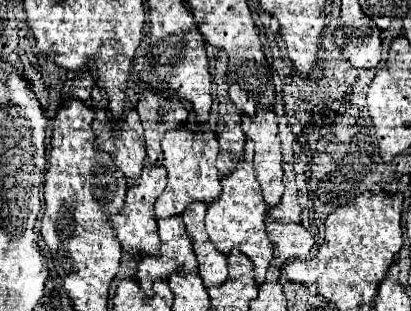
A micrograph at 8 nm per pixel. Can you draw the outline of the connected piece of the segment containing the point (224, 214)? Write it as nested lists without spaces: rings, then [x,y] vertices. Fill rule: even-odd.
[[[248,140],[244,146],[244,160],[236,166],[236,170],[232,174],[222,178],[220,198],[208,204],[206,232],[218,252],[228,254],[232,248],[236,248],[242,254],[246,254],[254,264],[254,272],[256,272],[254,282],[256,282],[256,286],[262,286],[262,282],[266,278],[266,268],[272,260],[272,246],[268,242],[266,228],[264,228],[264,218],[266,218],[268,206],[260,194],[260,182],[256,178],[252,158],[254,158],[254,142]]]

